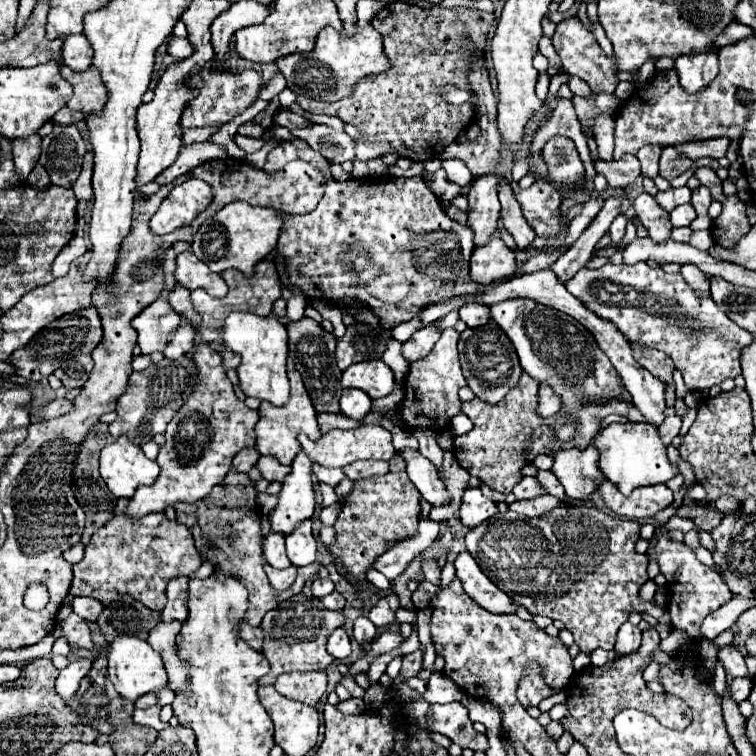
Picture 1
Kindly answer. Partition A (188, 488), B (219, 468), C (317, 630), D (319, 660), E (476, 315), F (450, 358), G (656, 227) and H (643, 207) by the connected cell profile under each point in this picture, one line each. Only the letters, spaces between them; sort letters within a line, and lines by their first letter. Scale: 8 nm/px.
A B
C D
E
F
G H

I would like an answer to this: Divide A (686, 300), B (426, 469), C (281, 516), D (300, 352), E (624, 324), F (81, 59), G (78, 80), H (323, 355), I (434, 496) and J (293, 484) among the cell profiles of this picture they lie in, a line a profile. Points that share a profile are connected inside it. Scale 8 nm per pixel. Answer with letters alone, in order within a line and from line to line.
A E
B I
C J
D H
F
G

